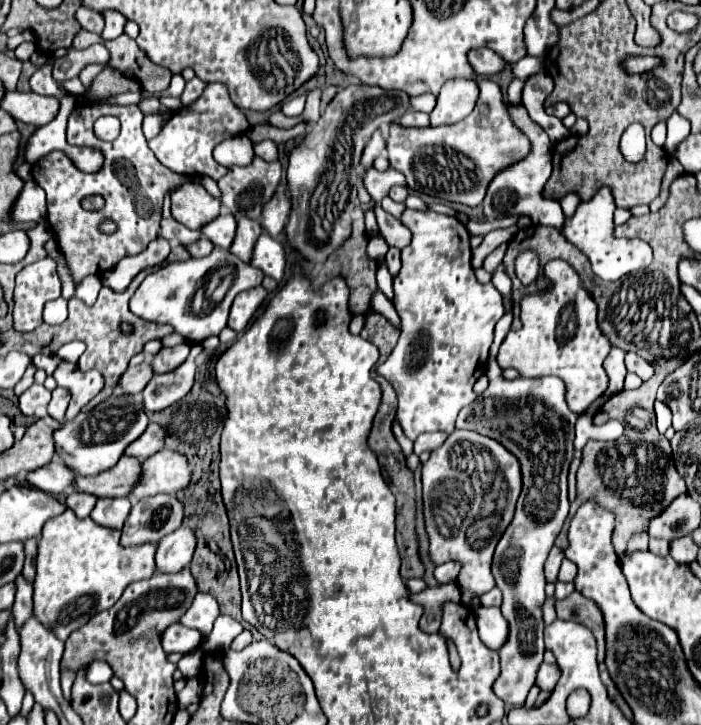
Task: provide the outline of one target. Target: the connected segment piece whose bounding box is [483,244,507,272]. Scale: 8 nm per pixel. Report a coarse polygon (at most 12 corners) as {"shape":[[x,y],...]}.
{"shape":[[501,244],[483,260],[487,272],[501,264],[507,244]]}

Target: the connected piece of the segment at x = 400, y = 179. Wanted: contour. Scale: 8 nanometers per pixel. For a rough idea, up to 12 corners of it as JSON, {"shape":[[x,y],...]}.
{"shape":[[371,168],[363,182],[373,202],[387,196],[391,186],[405,186],[405,176],[393,168]]}

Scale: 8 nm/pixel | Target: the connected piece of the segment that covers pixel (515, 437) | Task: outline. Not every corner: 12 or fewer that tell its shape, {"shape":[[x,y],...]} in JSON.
{"shape":[[557,376],[505,380],[459,412],[521,462],[493,556],[509,640],[495,694],[543,662],[543,564],[569,514],[575,422]]}

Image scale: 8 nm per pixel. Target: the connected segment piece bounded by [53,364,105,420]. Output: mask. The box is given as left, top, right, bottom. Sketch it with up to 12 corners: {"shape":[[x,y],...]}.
{"shape":[[61,364],[53,376],[71,392],[67,420],[101,392],[97,370]]}

